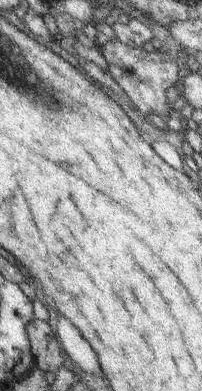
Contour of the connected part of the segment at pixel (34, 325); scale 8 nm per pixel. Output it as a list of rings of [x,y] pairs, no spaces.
[[[31,321],[26,327],[34,366],[44,372],[56,372],[63,365],[58,339],[45,321]]]

